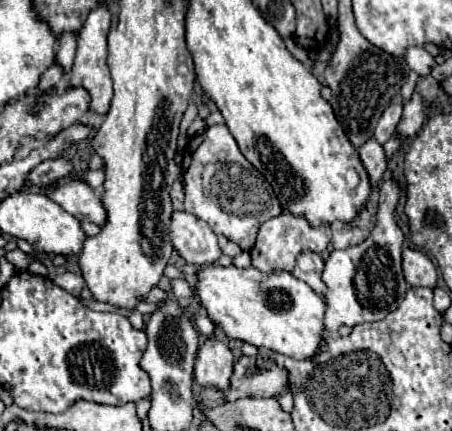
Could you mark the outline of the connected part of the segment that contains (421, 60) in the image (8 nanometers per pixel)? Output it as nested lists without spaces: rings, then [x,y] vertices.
[[[410,48],[410,50],[406,52],[404,60],[406,60],[406,64],[410,66],[410,70],[414,70],[414,72],[420,74],[420,76],[430,74],[430,70],[432,70],[434,64],[436,64],[434,58],[432,58],[424,48]]]

